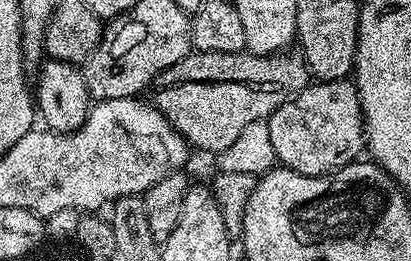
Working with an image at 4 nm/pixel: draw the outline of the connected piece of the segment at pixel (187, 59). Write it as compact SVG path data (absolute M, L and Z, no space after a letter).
M191 50L182 60L175 62L175 66L167 66L156 78L158 89L175 86L179 83L203 82L223 83L241 82L245 84L276 84L286 88L289 92L302 92L309 87L311 77L305 59L299 54L288 56L288 51L282 50L271 56L260 56L248 50L243 52L199 52Z

